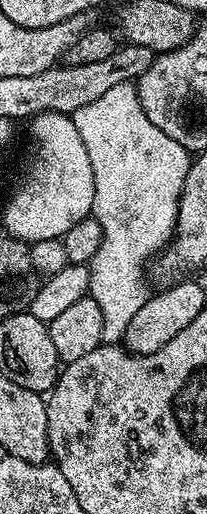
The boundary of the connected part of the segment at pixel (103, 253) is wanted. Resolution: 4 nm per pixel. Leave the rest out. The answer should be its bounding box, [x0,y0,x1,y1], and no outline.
[71,82,190,344]

